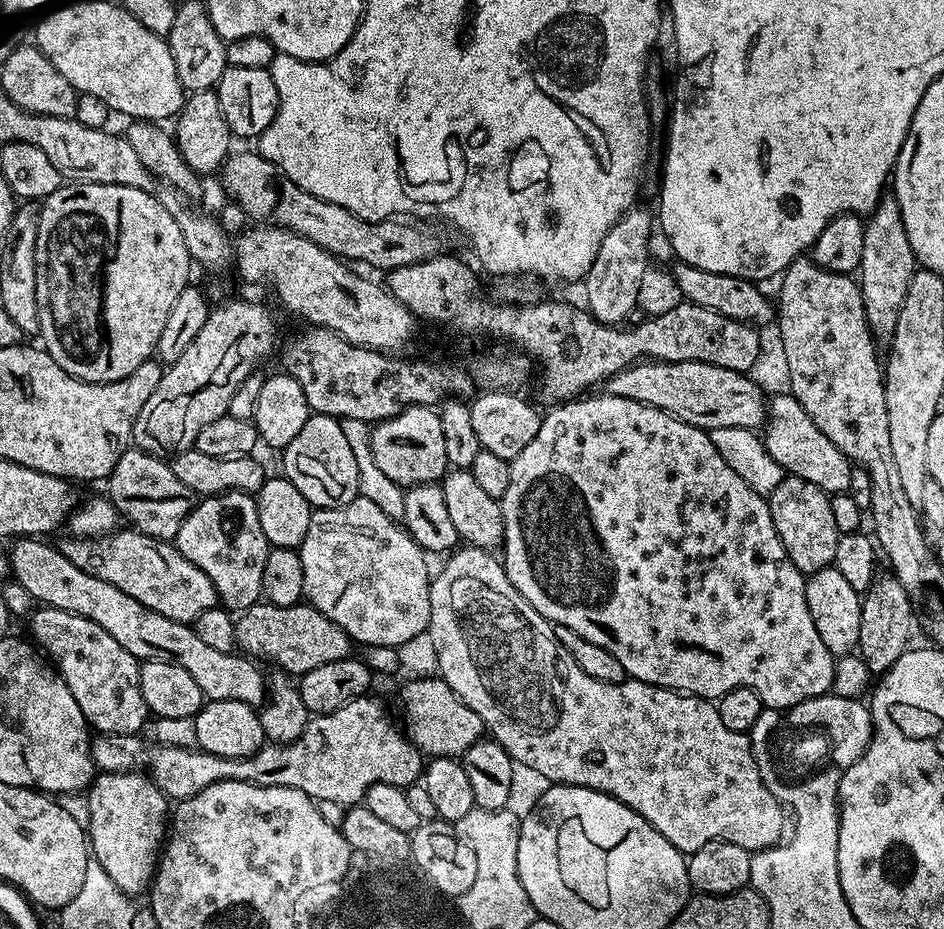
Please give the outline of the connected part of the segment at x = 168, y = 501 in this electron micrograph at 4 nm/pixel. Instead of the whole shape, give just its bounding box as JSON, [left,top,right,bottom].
[106,446,194,542]

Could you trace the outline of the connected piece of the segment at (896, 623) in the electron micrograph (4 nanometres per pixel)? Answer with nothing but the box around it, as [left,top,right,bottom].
[856,574,914,674]

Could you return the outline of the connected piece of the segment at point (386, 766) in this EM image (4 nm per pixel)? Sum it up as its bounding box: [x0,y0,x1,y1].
[89,694,426,808]

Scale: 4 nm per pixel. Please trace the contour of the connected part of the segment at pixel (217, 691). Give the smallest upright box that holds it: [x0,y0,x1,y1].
[10,538,266,706]

